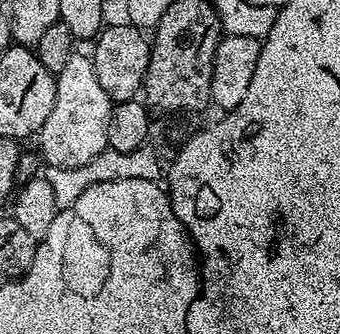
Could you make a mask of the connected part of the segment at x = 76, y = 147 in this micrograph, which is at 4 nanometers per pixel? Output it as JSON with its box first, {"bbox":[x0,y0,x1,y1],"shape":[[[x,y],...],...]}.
{"bbox":[35,52,111,169],"shape":[[[80,52],[69,55],[67,64],[56,71],[55,104],[51,108],[51,116],[37,131],[35,143],[45,157],[46,167],[58,166],[63,169],[73,169],[94,161],[100,153],[106,150],[107,120],[111,109],[111,100],[103,92],[99,80],[95,80],[93,63]]]}

